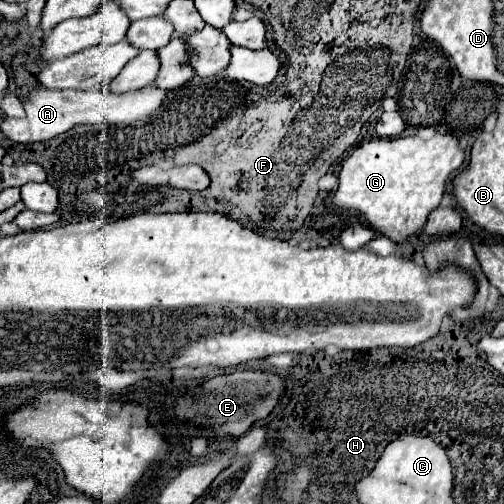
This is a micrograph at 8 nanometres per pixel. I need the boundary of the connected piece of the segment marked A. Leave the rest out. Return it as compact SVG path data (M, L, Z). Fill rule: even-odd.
M147 85L145 89L139 89L133 93L109 93L103 87L93 91L33 89L25 101L25 115L19 119L5 117L1 121L1 131L11 141L35 143L35 141L47 141L55 135L61 135L77 123L133 123L161 109L161 101L165 101L167 95L169 91L157 89L155 85Z

